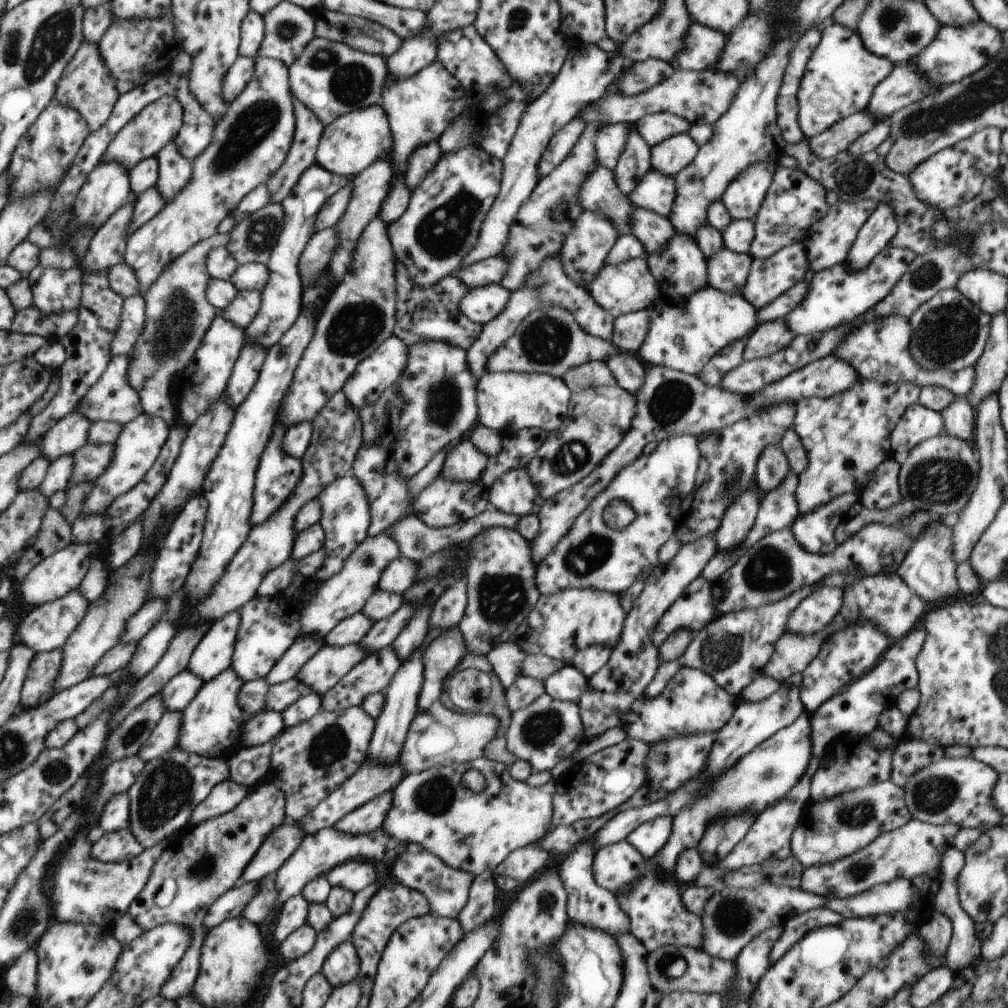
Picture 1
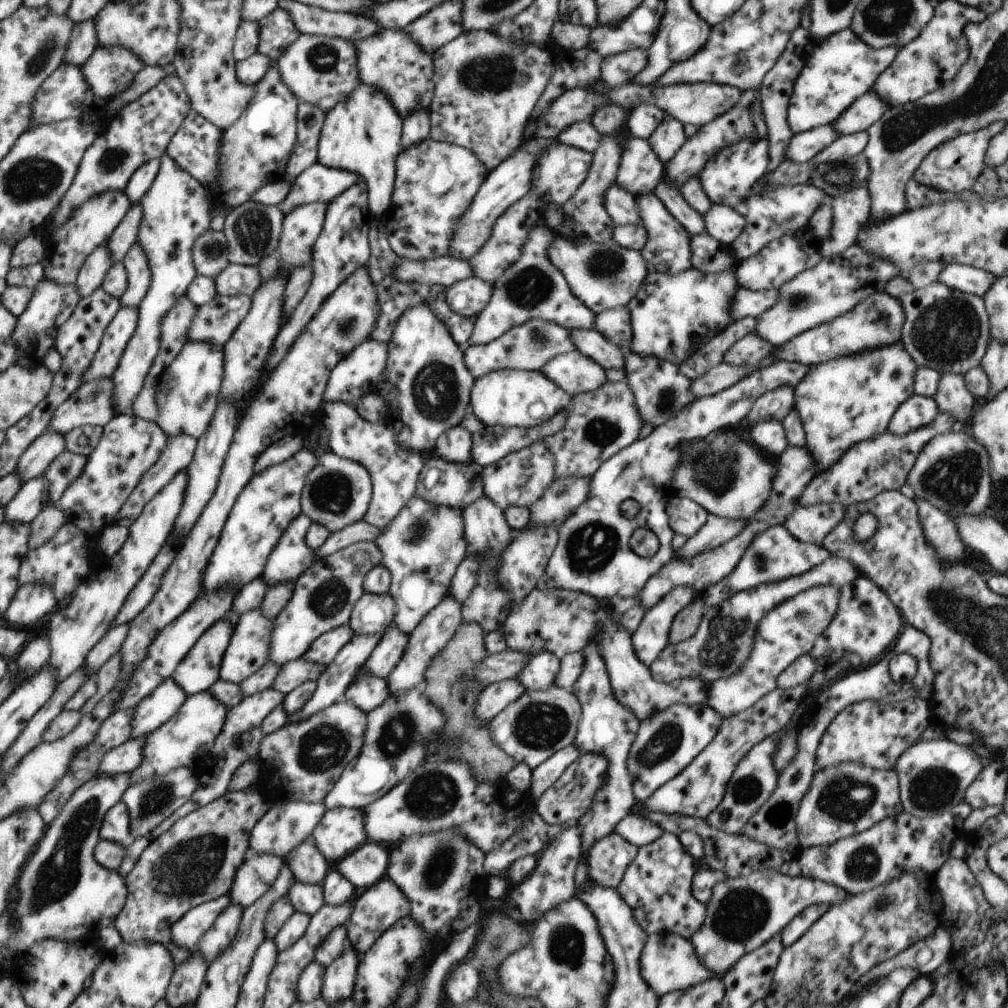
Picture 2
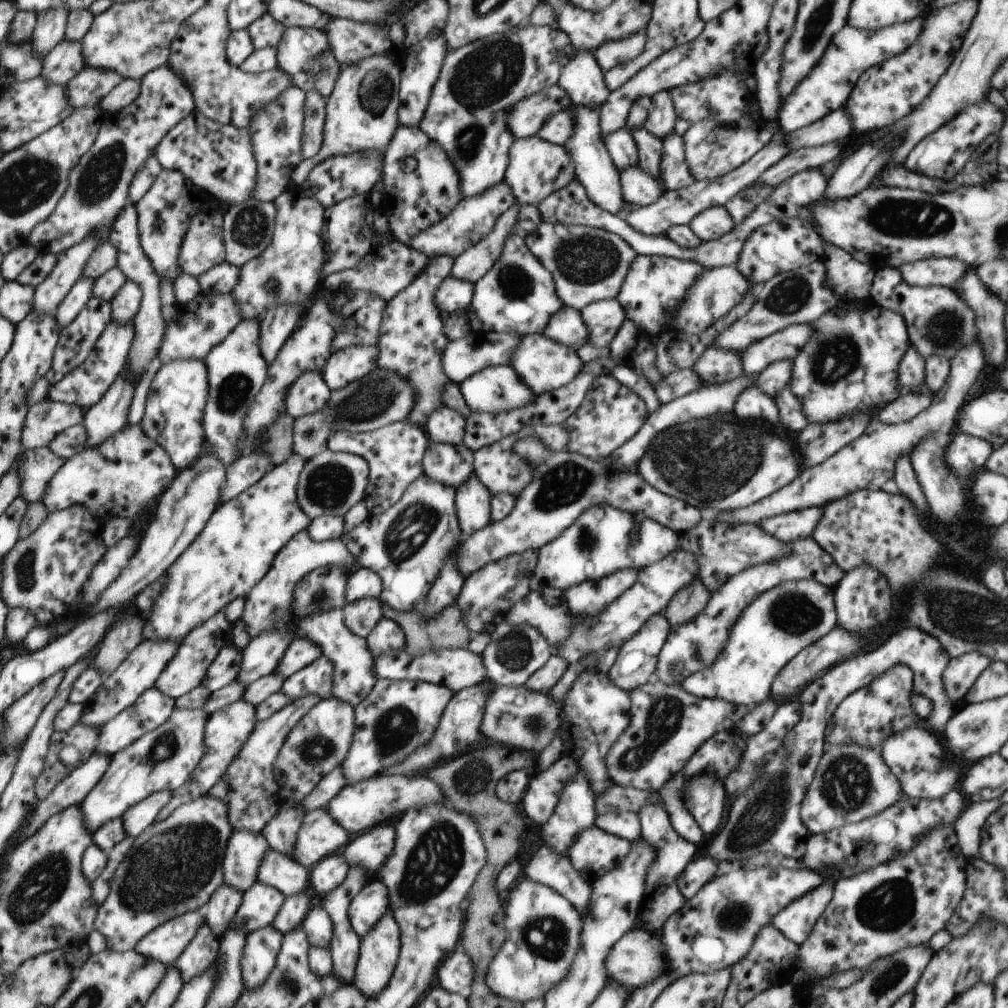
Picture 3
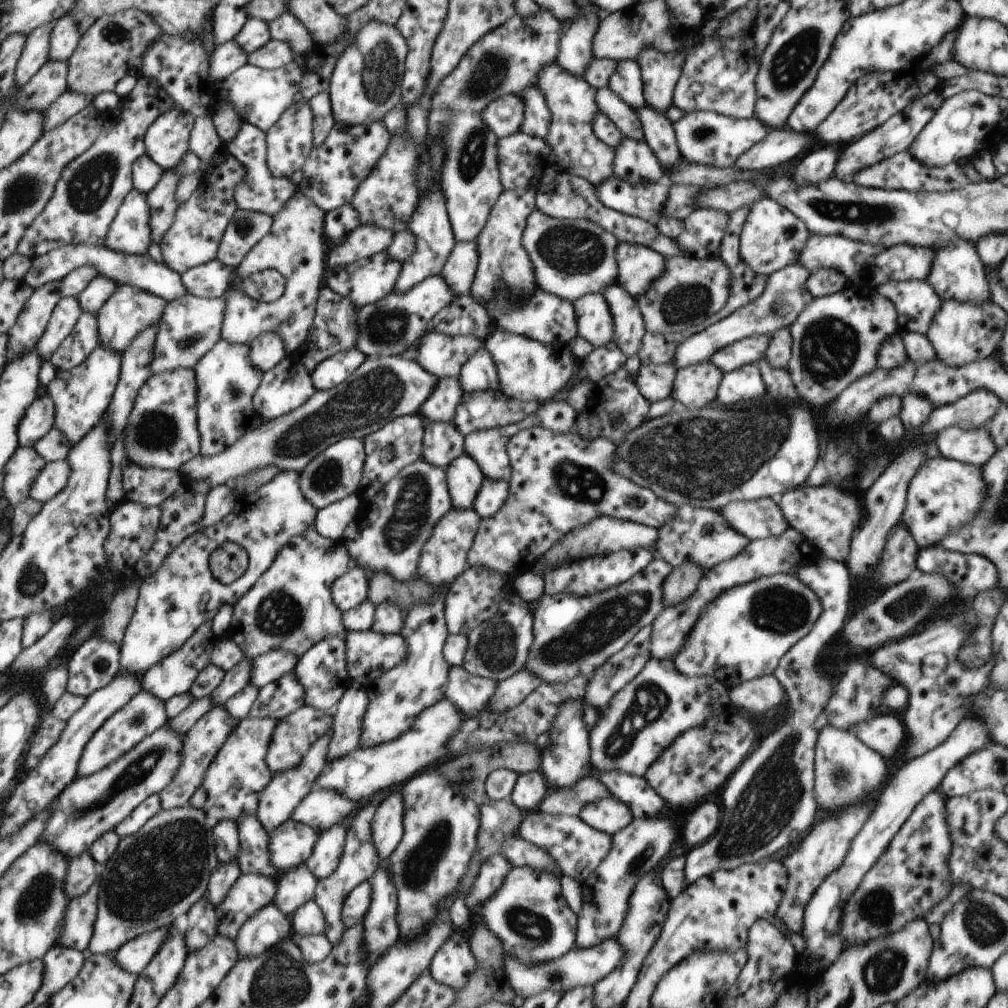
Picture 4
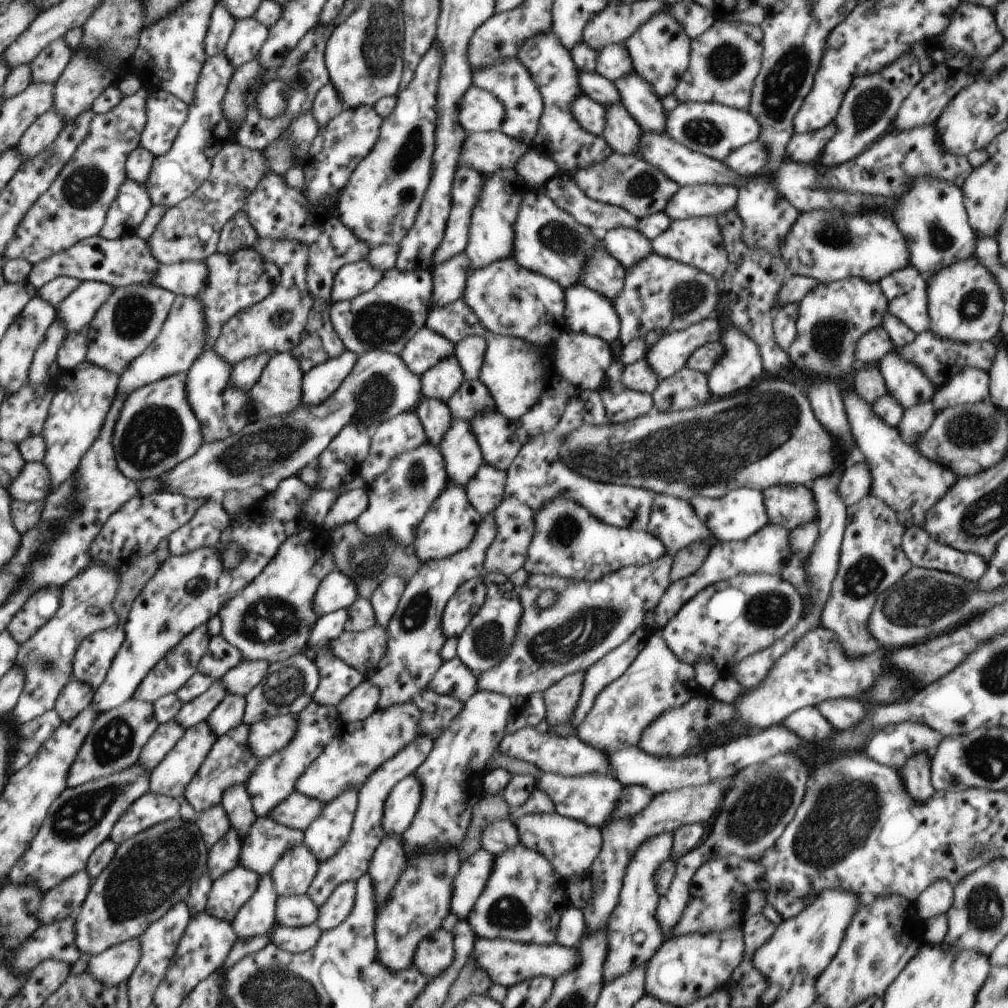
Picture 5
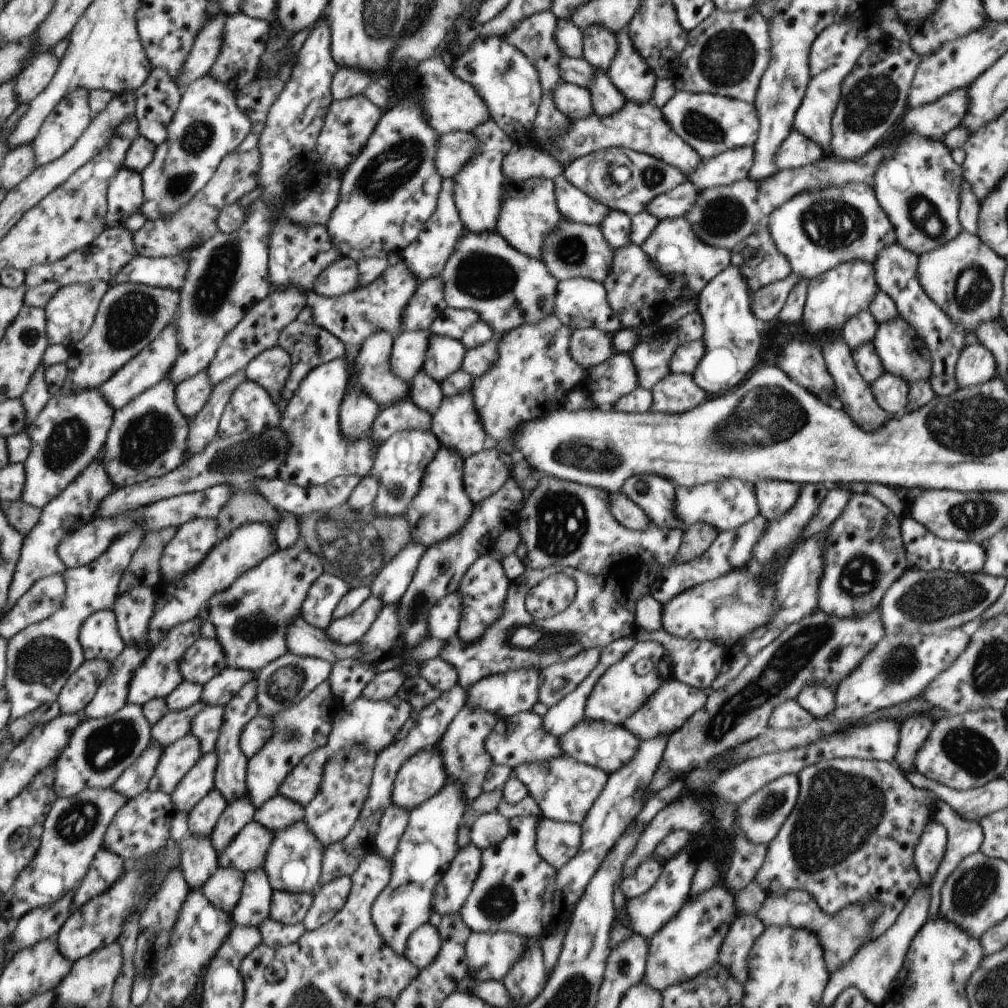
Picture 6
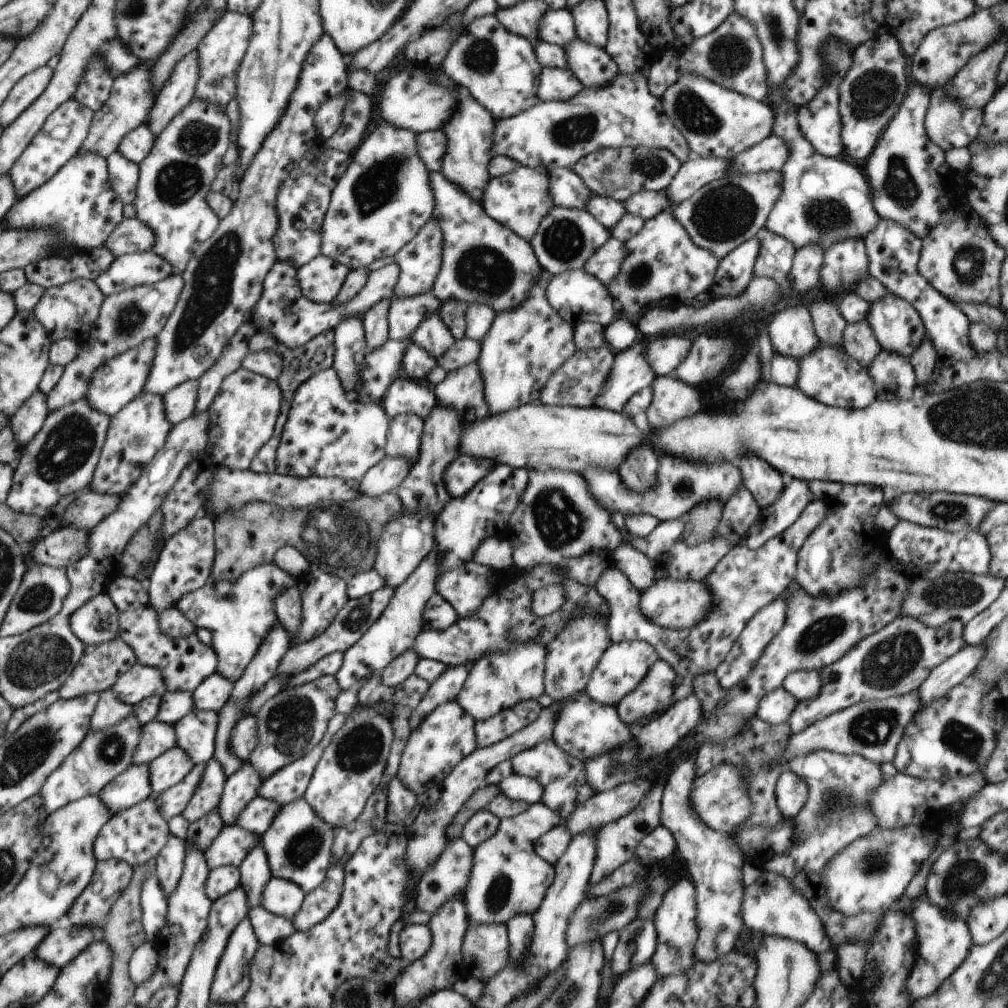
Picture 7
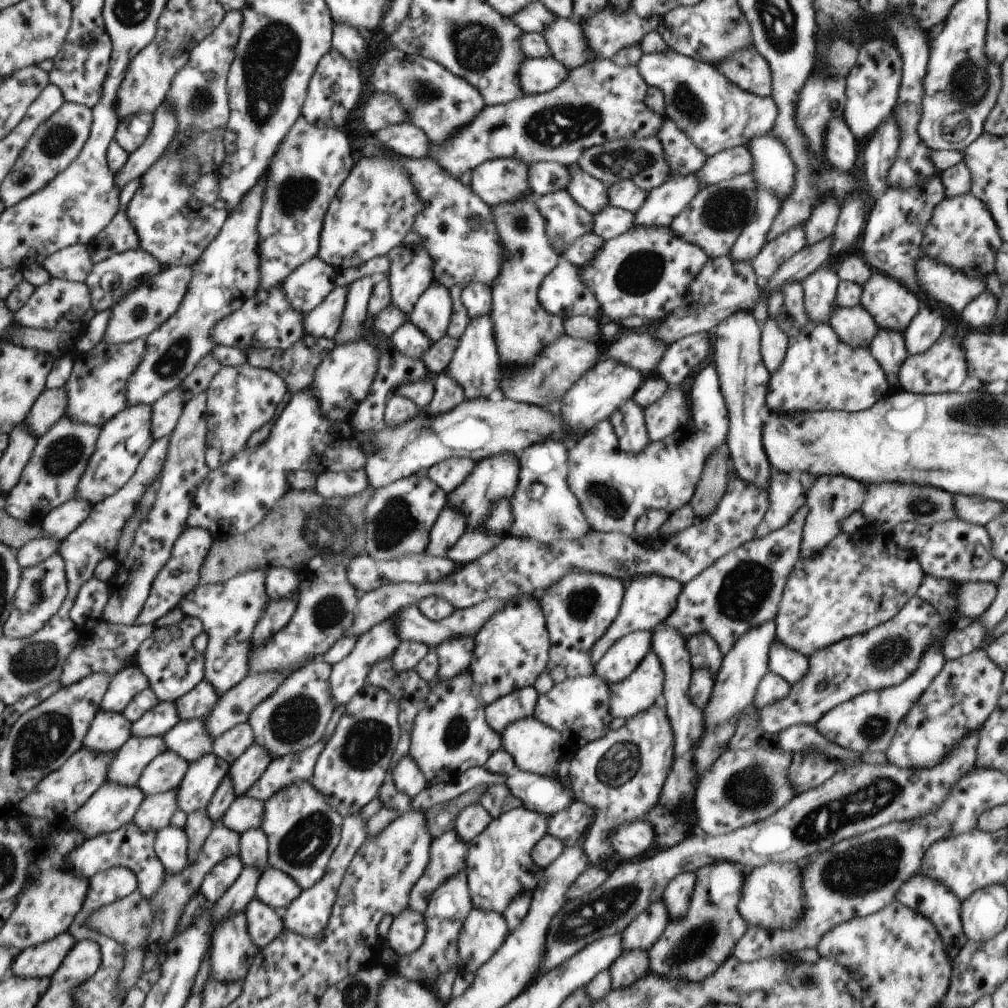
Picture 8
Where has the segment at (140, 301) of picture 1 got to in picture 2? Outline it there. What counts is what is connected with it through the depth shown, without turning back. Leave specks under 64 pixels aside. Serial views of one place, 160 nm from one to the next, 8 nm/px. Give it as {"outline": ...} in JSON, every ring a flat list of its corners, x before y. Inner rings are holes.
{"outline":[[123,306,116,318,109,324,101,340,100,350,94,357,90,368,85,372,83,383,96,379,108,379,116,374,121,356,133,338,140,322,139,307]]}

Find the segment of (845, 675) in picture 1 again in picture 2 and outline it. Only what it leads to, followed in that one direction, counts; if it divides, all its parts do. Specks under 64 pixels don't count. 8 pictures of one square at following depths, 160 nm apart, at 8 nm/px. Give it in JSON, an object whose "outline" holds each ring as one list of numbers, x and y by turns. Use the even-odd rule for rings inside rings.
{"outline":[[860,576,850,586,844,585,840,592,842,596,838,614,835,614,828,628,814,641,814,646,808,653,816,662,808,684,810,695,815,695,830,680,842,677,846,672,864,668,868,666,866,662,878,660,888,646,892,647,892,642,902,632,902,618,898,610,878,586,872,586,870,580]]}

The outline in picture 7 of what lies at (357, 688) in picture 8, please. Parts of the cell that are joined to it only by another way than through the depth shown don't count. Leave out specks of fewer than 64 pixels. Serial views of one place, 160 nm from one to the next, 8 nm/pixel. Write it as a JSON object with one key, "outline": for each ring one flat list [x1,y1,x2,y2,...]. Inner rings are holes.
{"outline":[[434,548,428,556,415,568,415,571,400,585,395,588,392,598,389,600,385,611,378,620,371,624,362,638,358,639,348,650,343,652,343,663,335,674,341,690,354,686,355,682,367,674,379,673,407,650,414,648,418,633,422,632,422,615,425,602,437,592,437,558,439,553]]}

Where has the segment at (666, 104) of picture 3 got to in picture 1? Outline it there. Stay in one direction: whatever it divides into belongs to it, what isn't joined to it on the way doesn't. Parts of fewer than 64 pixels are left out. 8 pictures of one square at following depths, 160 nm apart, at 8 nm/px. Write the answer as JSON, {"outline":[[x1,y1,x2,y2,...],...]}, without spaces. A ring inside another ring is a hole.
{"outline":[[688,133,671,136,651,146,651,168,667,177,675,177,698,154,699,146]]}

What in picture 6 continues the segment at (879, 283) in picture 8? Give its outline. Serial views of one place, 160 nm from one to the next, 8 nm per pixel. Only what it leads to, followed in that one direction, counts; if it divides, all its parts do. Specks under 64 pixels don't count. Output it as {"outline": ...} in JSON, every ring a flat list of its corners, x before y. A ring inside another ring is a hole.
{"outline":[[901,316,878,325,873,345,882,361,886,373,903,378,910,386,912,383,928,381,931,375,932,357,925,342]]}

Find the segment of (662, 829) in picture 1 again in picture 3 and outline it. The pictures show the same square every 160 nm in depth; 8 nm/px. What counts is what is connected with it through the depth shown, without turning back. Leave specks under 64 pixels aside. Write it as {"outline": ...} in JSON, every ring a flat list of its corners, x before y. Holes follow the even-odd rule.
{"outline":[[614,811,613,813,604,813,602,816,598,815,595,824,602,830,629,840,631,843,635,843,641,838,639,816,630,814,630,812]]}

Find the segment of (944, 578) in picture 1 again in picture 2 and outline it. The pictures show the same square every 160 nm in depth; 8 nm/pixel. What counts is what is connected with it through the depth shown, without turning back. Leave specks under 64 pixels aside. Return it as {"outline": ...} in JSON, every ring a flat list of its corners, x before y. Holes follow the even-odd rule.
{"outline":[[922,500,918,514,922,520,922,530,926,540,930,540,934,548,938,548,938,558,946,564,960,562,964,558,964,544,960,540,960,534,952,518,946,516,944,512,938,512,938,508]]}

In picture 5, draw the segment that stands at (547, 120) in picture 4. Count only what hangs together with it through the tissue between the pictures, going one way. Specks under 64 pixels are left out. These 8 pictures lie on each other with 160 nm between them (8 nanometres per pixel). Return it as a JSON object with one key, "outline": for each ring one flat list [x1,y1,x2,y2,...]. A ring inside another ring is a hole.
{"outline":[[517,57,498,60,490,66,484,66,472,72,472,84,477,88,492,92,494,97,498,98,498,102,504,104,504,122,500,131,514,140,531,144,538,129,540,116,544,111,544,104,538,86,534,83,526,66]]}

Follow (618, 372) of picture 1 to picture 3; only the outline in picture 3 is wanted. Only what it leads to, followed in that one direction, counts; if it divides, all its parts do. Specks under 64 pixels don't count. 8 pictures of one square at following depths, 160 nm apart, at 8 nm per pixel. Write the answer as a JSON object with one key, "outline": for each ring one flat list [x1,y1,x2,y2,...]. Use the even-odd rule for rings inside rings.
{"outline":[[566,307,551,317,542,334,554,342,569,346,576,352,589,342,589,332,581,314,572,307]]}

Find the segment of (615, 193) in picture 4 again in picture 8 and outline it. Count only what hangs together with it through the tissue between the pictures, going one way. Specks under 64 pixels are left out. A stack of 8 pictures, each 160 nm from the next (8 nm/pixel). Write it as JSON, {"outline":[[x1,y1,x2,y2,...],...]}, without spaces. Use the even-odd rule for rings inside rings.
{"outline":[[657,136,605,141,586,149,577,160,577,165,591,177,603,182,607,189,620,181,631,180,639,189,647,192,670,178,671,171,665,159,665,150]]}

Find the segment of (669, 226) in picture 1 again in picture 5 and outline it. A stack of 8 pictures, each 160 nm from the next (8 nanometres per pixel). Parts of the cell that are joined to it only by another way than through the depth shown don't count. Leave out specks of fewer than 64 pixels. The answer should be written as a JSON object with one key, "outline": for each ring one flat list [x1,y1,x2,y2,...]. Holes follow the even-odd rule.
{"outline":[[550,30,546,34,538,34,534,38,524,40,518,48,517,58,533,77,544,104,531,147,552,158,558,164,559,175,572,175,576,169,604,163,610,157,611,147,602,136,598,137,583,130,572,116,572,102,578,98,581,90,578,82,579,71,572,60,571,51,568,51,558,40,558,36]]}

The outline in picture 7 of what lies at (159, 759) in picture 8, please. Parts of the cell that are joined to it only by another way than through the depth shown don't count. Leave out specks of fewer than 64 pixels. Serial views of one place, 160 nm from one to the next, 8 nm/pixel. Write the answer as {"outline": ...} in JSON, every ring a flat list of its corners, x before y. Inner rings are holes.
{"outline":[[178,746,152,759,149,762,152,794,157,798,159,794,178,784,192,770,193,765,190,755]]}

